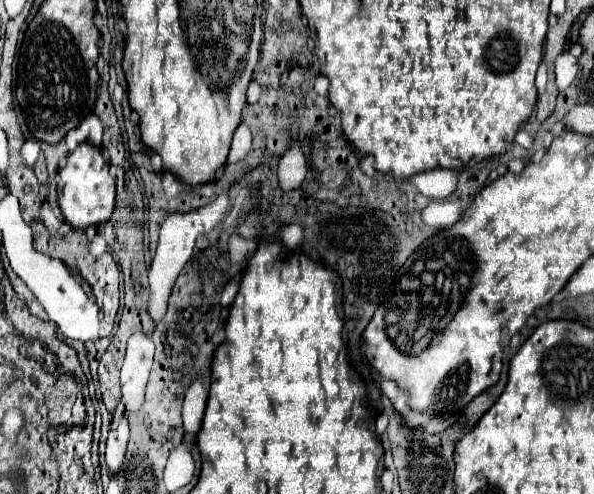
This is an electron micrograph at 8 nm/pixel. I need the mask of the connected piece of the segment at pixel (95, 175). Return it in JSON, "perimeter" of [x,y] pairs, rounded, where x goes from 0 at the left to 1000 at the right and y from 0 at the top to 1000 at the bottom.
{"perimeter":[[[136,289],[123,310],[116,310],[113,334],[99,346],[99,366],[99,419],[123,464],[146,464],[184,447],[194,419],[194,362],[184,354],[184,334],[170,318],[170,302]]]}

